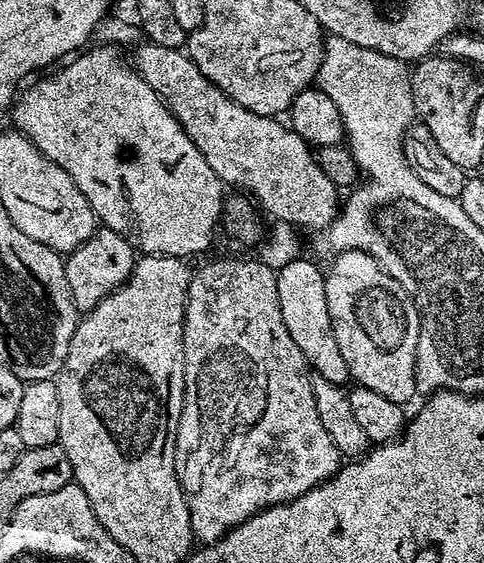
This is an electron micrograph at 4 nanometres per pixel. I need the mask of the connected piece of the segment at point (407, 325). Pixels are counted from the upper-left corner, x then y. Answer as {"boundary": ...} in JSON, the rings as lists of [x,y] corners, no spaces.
{"boundary":[[[350,250],[339,253],[335,257],[332,269],[327,269],[326,306],[330,310],[330,322],[334,326],[334,338],[338,342],[338,350],[342,350],[342,358],[346,361],[349,377],[359,387],[374,390],[390,398],[390,402],[404,406],[416,391],[416,351],[418,350],[418,334],[420,333],[420,311],[414,306],[412,295],[390,274],[386,274],[383,266],[370,254]]]}

